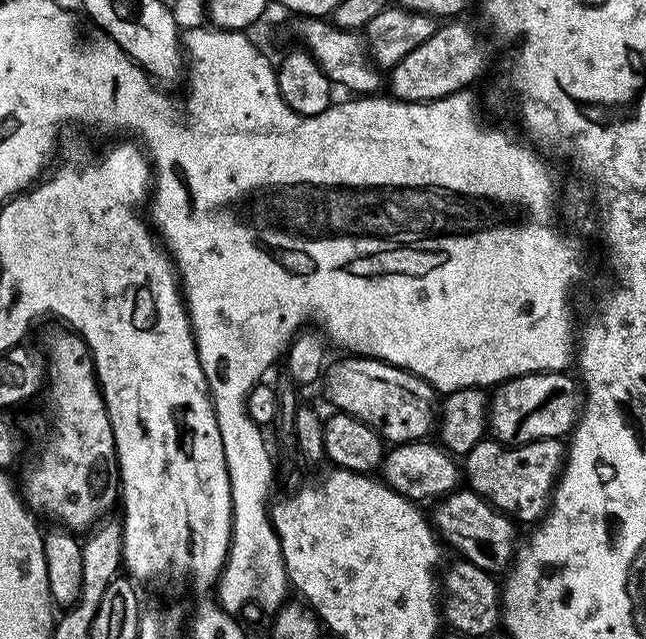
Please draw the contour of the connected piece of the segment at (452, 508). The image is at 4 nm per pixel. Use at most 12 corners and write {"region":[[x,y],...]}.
{"region":[[471,490],[430,512],[447,547],[493,574],[511,565],[517,525]]}

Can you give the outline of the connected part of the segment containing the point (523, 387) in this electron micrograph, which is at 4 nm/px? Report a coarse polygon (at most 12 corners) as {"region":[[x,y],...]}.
{"region":[[564,372],[505,380],[491,435],[509,446],[567,437],[584,409]]}

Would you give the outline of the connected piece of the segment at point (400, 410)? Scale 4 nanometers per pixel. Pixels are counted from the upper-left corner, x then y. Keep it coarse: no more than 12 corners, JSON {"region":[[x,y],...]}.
{"region":[[371,358],[329,363],[332,408],[389,445],[433,435],[438,393]]}

